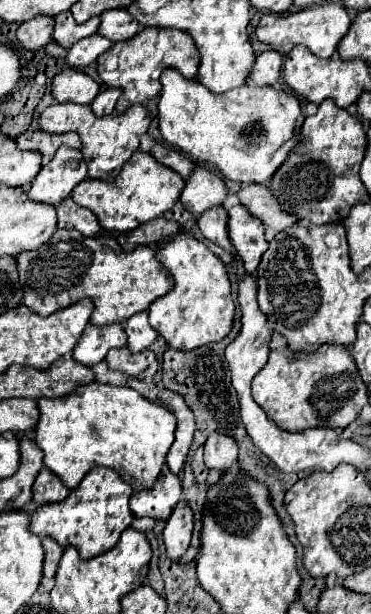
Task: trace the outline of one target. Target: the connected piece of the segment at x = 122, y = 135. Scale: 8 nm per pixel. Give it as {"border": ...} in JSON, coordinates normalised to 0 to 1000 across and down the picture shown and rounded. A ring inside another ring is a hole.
{"border":[[[146,169],[124,176],[108,189],[108,208],[146,218],[205,215],[221,228],[226,264],[237,267],[237,290],[302,296],[329,270],[350,261],[350,254],[377,241],[377,221],[394,218],[404,205],[404,189],[383,169],[361,169],[340,186],[313,189],[296,186],[286,192],[259,192],[243,173],[189,173],[189,169]]]}

